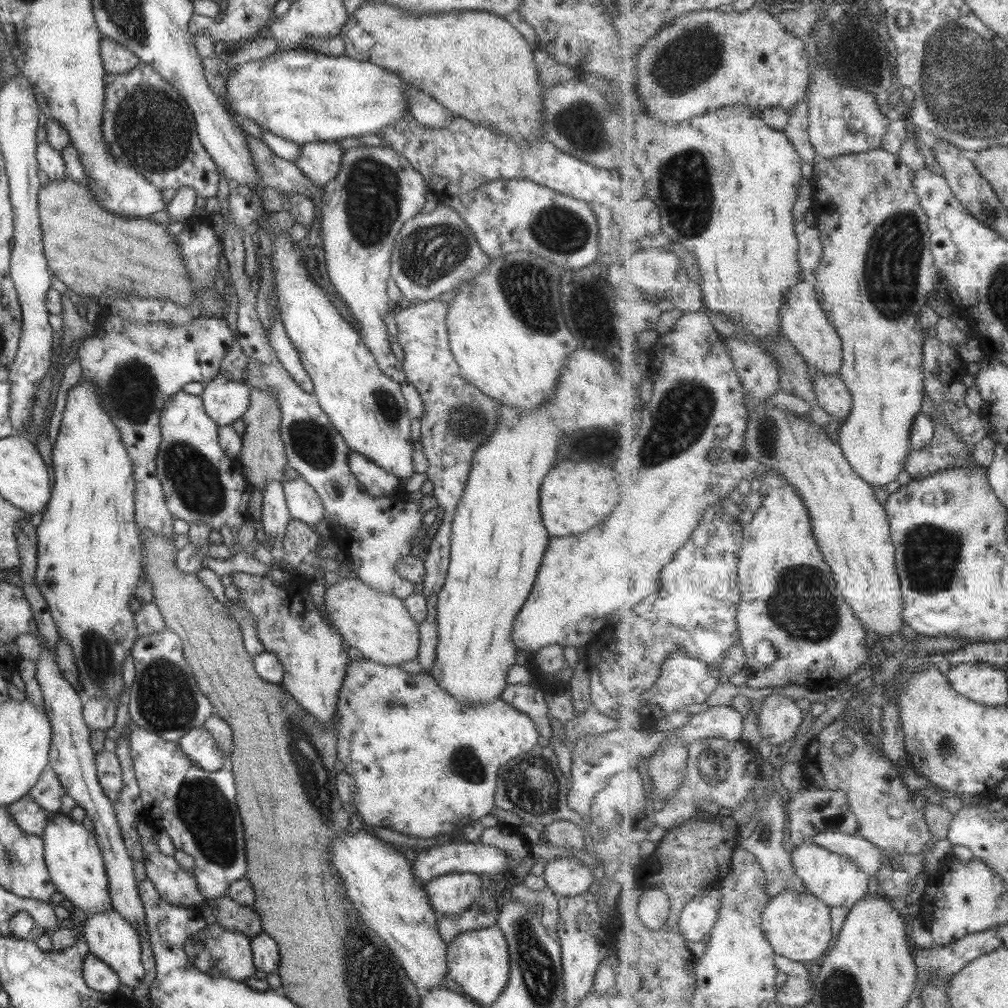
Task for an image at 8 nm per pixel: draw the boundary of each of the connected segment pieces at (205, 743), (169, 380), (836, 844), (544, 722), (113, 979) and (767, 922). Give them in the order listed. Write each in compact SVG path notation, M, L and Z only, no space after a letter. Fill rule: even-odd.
M202 725L189 729L177 740L180 749L195 763L206 771L218 771L230 767L230 755L219 750L216 742L211 738L210 732Z
M204 316L185 327L139 324L130 318L103 318L97 336L81 339L77 356L80 376L95 388L100 403L119 429L133 467L134 519L139 531L148 530L166 539L175 537L172 516L167 510L155 474L154 454L161 440L159 411L165 401L186 382L208 383L219 376L221 359L234 342L225 319Z
M824 832L814 836L812 842L852 858L872 879L879 872L883 861L888 859L884 850L859 834Z
M506 684L499 698L519 712L526 714L540 734L541 741L548 742L552 733L549 727L548 710L543 700L544 693L543 690L531 684Z
M91 953L84 958L82 977L86 985L94 991L111 994L116 993L120 982L118 976L102 960L95 958Z
M785 890L770 899L764 910L762 926L777 956L797 962L822 959L835 941L832 927L832 906L809 892Z

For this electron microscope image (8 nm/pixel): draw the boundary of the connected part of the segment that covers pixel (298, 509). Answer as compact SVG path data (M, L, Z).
M301 476L284 480L281 485L290 518L314 529L315 524L323 518L322 504L317 493Z

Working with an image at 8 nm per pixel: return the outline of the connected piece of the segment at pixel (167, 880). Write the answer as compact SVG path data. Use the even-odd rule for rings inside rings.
M138 820L135 831L142 846L146 878L152 882L157 894L175 906L198 908L204 904L191 871L183 870L173 857L163 855L157 848L154 828Z

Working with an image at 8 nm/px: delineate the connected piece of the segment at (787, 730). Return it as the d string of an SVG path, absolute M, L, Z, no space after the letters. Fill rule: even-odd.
M775 695L761 704L759 732L773 747L795 738L801 724L803 710L794 701Z

